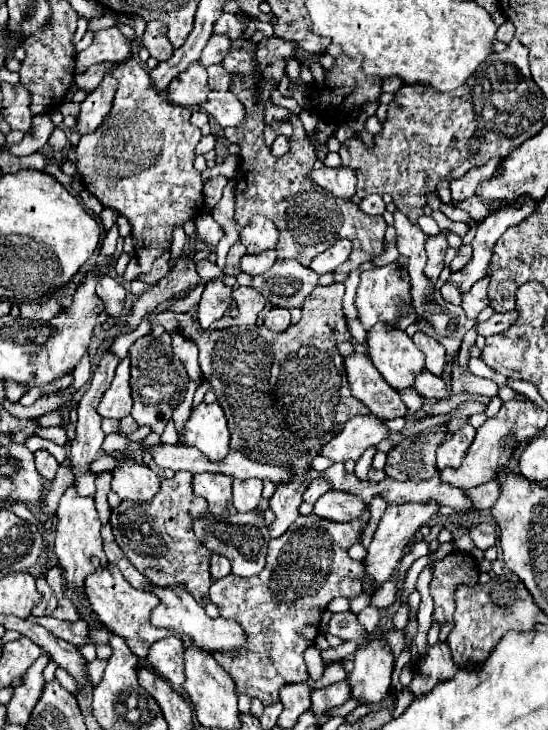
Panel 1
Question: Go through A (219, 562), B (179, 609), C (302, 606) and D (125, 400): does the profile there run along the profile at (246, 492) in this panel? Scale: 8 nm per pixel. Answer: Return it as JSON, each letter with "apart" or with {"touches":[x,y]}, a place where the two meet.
{"A":"apart","B":"apart","C":"apart","D":"apart"}

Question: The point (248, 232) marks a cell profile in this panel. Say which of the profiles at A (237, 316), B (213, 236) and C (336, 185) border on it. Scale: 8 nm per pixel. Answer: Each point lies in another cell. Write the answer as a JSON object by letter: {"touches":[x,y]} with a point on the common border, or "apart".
{"A":"apart","B":"apart","C":"apart"}

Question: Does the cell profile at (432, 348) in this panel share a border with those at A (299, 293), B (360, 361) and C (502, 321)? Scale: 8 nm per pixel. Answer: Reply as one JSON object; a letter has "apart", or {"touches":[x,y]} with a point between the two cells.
{"A":"apart","B":"apart","C":"apart"}

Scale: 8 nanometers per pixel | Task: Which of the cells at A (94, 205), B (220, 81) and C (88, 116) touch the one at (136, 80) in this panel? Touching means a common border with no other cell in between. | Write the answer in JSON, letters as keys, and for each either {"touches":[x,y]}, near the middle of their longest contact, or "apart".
{"A":{"touches":[95,197]},"B":"apart","C":{"touches":[111,105]}}

